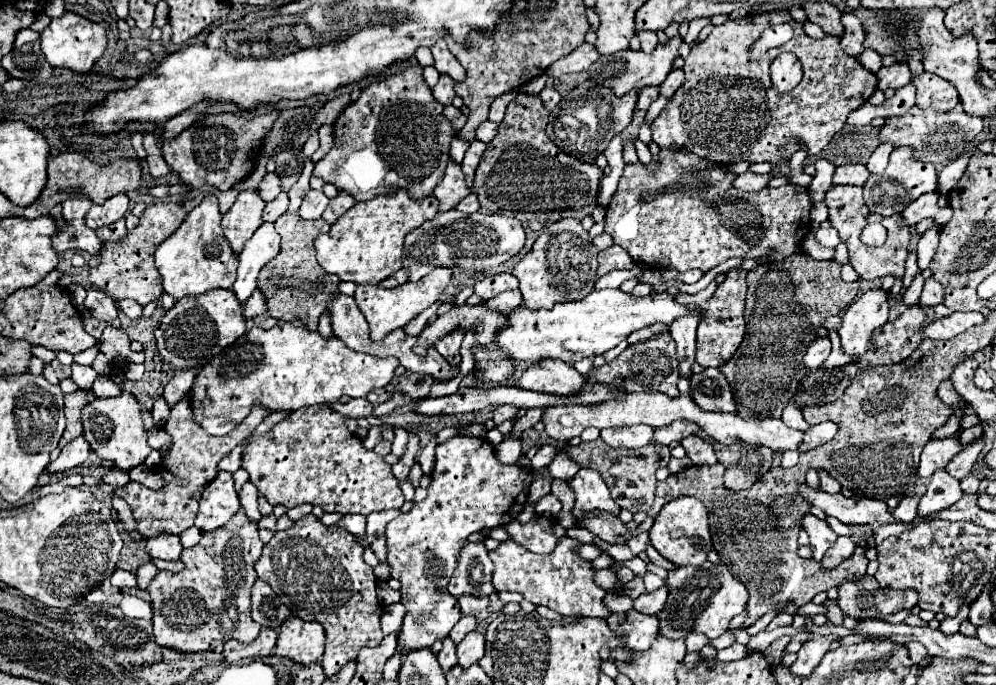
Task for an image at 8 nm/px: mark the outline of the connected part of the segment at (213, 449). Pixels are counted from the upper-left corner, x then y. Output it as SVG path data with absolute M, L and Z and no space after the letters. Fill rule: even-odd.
M187 391L183 399L175 403L171 409L169 421L163 425L163 429L171 435L173 445L167 451L161 451L161 463L157 465L159 475L163 477L163 487L161 489L149 489L137 481L129 481L125 487L113 489L117 497L121 497L133 513L133 519L137 523L137 531L143 537L153 537L161 531L165 533L175 533L179 535L187 527L193 525L197 509L199 509L199 497L203 489L215 479L217 475L217 465L219 461L235 447L239 445L245 437L253 433L253 429L269 415L269 411L263 405L253 405L251 413L227 435L215 437L209 435L195 419L193 419L193 405L191 405L191 393Z

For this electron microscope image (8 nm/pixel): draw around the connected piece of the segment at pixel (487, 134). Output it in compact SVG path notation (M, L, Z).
M483 121L477 127L477 139L483 143L489 143L495 135L497 135L497 123L493 123L493 121Z

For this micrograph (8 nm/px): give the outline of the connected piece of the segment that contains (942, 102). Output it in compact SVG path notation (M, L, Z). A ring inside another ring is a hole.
M933 73L915 75L911 83L917 89L917 105L921 109L951 111L959 103L957 89L949 81L937 77Z

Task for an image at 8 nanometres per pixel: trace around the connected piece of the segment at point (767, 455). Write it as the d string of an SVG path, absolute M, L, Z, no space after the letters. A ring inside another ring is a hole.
M735 441L729 451L717 451L717 461L725 465L725 487L741 491L751 487L759 475L771 467L773 451L759 445L743 445Z

